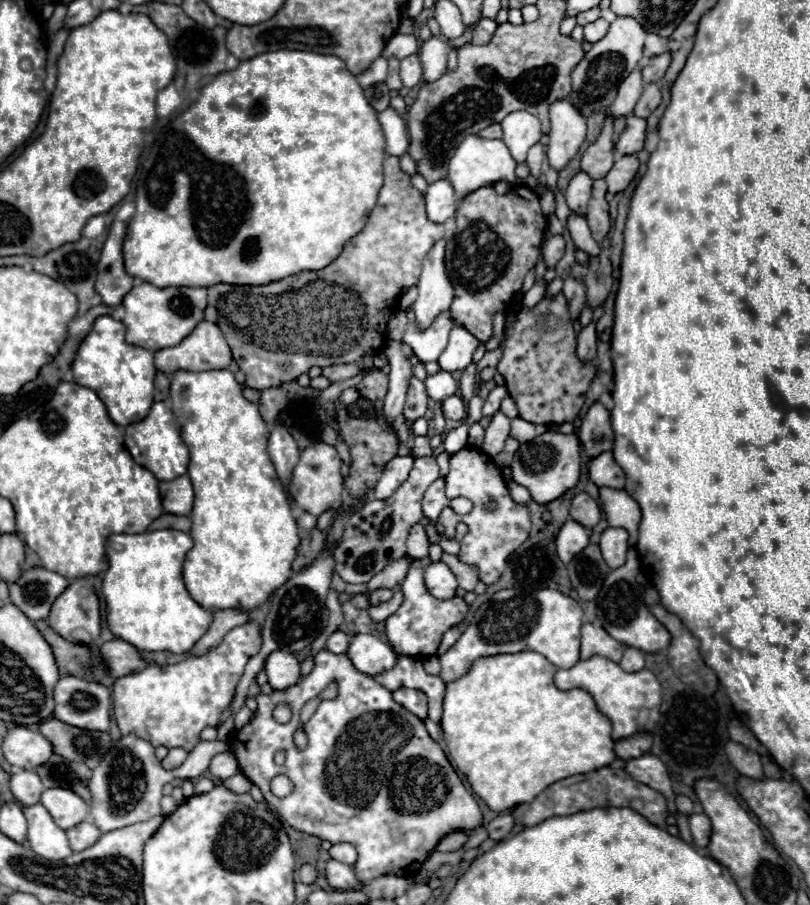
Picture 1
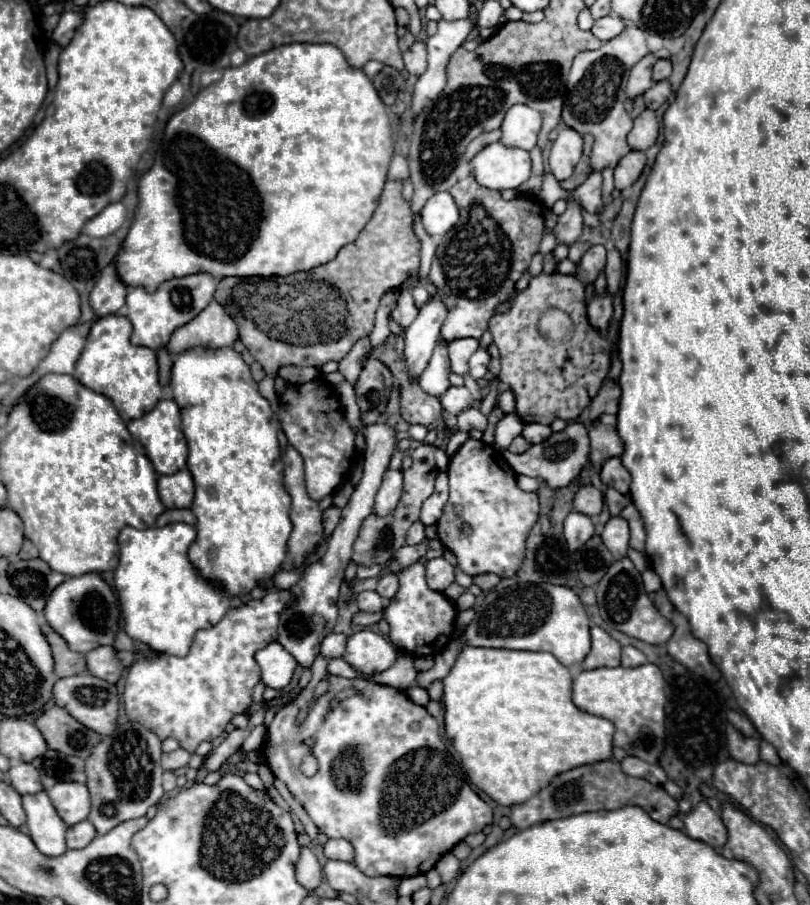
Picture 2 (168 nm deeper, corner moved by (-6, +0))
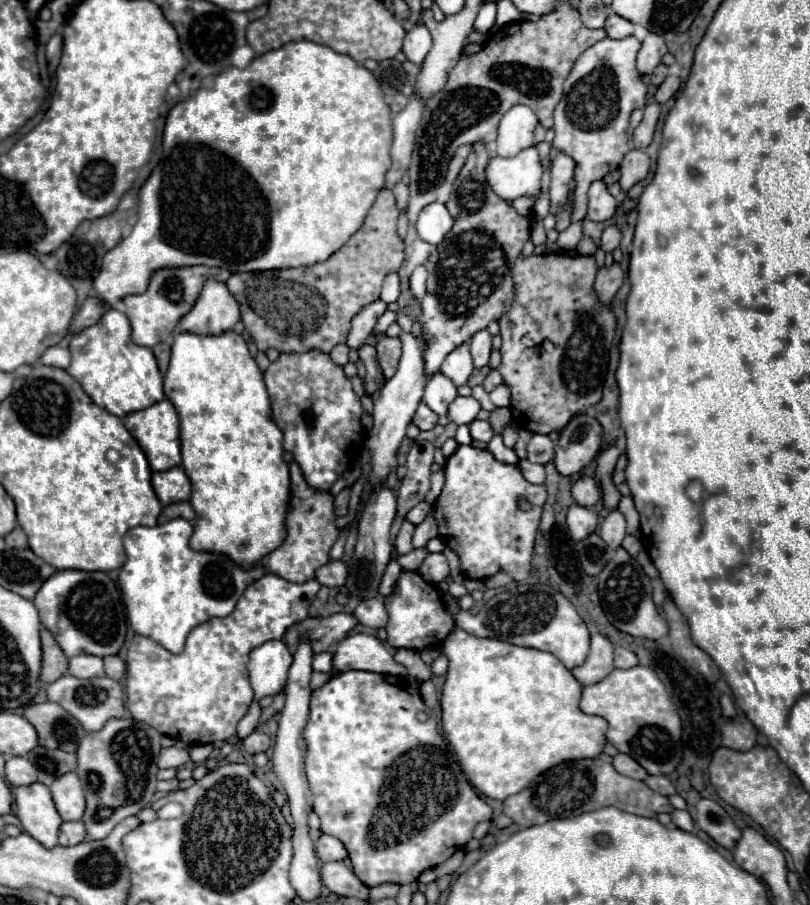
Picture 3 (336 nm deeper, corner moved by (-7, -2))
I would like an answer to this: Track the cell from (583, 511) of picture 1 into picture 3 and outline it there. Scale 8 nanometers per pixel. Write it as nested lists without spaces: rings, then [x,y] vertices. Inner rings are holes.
[[[583,475],[583,477],[579,477],[575,481],[575,485],[573,485],[573,499],[579,505],[593,507],[599,501],[599,497],[601,497],[601,491],[599,491],[599,487],[597,487],[597,483],[595,483],[593,477]]]

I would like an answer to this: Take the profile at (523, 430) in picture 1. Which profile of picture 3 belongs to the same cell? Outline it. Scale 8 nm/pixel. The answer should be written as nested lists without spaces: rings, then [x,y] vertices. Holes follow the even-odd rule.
[[[533,435],[533,439],[527,445],[527,453],[529,453],[527,459],[531,463],[545,465],[553,459],[553,451],[555,451],[555,445],[547,435]]]

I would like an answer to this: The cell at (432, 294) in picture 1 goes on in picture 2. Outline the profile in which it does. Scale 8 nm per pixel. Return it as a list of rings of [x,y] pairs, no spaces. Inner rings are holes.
[[[436,291],[428,299],[428,303],[420,307],[418,317],[406,329],[404,355],[410,363],[410,371],[414,371],[414,377],[418,377],[426,367],[426,363],[430,361],[434,345],[440,339],[440,329],[446,315],[448,315],[448,307],[444,305],[440,293]]]

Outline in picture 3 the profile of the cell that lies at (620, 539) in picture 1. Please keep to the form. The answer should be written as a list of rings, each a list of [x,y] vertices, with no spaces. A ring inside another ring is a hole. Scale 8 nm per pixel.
[[[611,511],[603,523],[601,523],[601,531],[599,535],[603,537],[603,541],[611,547],[611,549],[617,549],[621,547],[621,541],[625,537],[625,517],[621,511]]]

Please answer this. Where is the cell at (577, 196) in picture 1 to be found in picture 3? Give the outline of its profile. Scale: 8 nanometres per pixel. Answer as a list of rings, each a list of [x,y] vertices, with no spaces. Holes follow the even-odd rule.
[[[595,181],[589,187],[589,203],[587,203],[587,219],[591,221],[607,221],[615,215],[617,201],[607,191],[607,185],[603,181]]]

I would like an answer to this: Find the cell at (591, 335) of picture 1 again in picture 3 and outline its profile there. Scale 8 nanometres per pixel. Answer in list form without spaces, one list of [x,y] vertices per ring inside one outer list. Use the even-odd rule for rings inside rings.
[[[613,263],[611,267],[601,267],[595,279],[595,291],[599,295],[599,301],[609,305],[621,283],[623,283],[623,269],[619,263]]]

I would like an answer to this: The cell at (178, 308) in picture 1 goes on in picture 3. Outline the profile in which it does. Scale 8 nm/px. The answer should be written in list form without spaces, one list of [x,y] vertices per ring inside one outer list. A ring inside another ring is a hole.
[[[193,265],[193,267],[171,267],[171,269],[157,269],[149,279],[149,287],[141,295],[129,295],[123,299],[125,315],[131,321],[131,339],[137,345],[153,347],[165,341],[177,327],[183,313],[195,305],[195,297],[199,297],[199,289],[203,289],[203,281],[207,277],[215,277],[219,281],[227,281],[231,273],[219,267],[207,265]]]

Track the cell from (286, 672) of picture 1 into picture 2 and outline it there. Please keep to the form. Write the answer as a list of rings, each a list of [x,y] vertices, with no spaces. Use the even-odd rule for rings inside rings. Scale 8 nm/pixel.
[[[270,643],[268,647],[260,649],[256,653],[256,661],[262,669],[262,681],[266,687],[272,689],[284,689],[292,681],[294,669],[296,669],[296,659],[280,645],[280,643]]]

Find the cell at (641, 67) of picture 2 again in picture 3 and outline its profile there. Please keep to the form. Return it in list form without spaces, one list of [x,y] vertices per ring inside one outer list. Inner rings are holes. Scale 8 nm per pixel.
[[[649,33],[641,45],[641,51],[637,55],[637,71],[643,73],[653,73],[653,69],[661,63],[661,57],[667,53],[667,45],[663,35]]]

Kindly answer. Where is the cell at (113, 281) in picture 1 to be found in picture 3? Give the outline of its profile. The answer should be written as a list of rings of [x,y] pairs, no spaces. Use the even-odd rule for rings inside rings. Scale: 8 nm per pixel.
[[[89,297],[89,299],[85,301],[85,305],[81,307],[81,311],[75,315],[69,331],[71,331],[71,333],[77,333],[77,331],[81,331],[81,329],[85,329],[85,327],[95,325],[95,321],[99,321],[99,317],[101,317],[103,311],[105,311],[105,305],[99,303],[95,297]]]

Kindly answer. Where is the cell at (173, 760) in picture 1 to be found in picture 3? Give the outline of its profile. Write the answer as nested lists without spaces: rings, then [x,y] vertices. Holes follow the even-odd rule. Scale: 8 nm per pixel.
[[[167,747],[167,749],[161,749],[157,765],[159,765],[159,769],[169,769],[169,767],[177,769],[177,767],[181,767],[187,761],[189,761],[189,755],[187,755],[185,749],[181,749],[181,747]]]

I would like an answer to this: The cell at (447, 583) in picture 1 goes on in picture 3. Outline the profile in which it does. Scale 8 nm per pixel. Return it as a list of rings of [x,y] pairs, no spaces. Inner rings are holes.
[[[429,553],[419,567],[419,573],[425,581],[439,585],[449,575],[449,565],[443,553]]]

